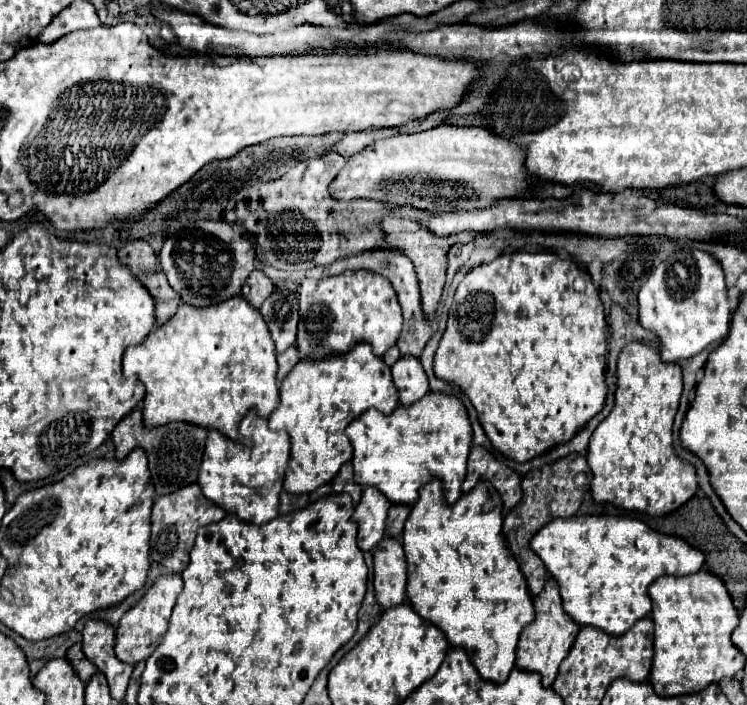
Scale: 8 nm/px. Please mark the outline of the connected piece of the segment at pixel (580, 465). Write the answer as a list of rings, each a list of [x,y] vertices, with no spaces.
[[[572,452],[552,464],[544,464],[542,468],[528,472],[522,478],[522,490],[524,490],[522,502],[518,502],[518,506],[514,506],[504,518],[504,534],[508,538],[508,546],[510,546],[512,554],[518,558],[522,572],[526,574],[532,596],[540,594],[540,590],[548,578],[548,570],[546,570],[544,562],[538,558],[538,554],[530,548],[530,540],[552,518],[558,518],[558,516],[570,518],[578,512],[578,508],[584,500],[584,492],[586,492],[586,488],[580,488],[574,484],[574,476],[578,472],[590,472],[584,454],[578,454],[578,452]]]

